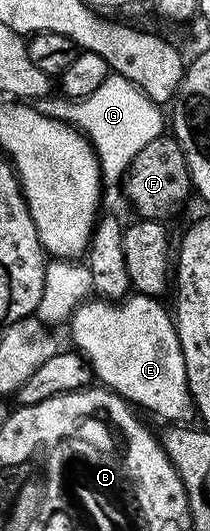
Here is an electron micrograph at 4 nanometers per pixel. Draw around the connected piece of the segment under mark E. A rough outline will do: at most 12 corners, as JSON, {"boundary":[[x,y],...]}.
{"boundary":[[154,296],[88,298],[71,340],[98,381],[193,416],[174,319]]}

